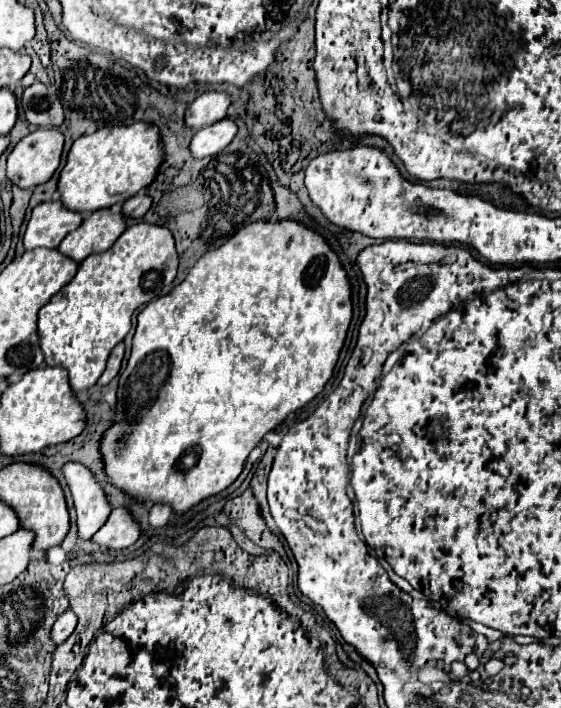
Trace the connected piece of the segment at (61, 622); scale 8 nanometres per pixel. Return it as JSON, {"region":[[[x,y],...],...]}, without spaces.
{"region":[[[66,610],[64,614],[58,616],[58,620],[56,620],[56,624],[54,624],[52,632],[50,632],[52,642],[54,642],[56,646],[64,644],[66,638],[74,632],[74,628],[76,628],[76,616],[74,616],[70,610]]]}

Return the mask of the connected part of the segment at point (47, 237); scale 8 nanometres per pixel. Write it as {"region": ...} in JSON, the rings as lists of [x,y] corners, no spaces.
{"region":[[[58,200],[42,202],[32,210],[32,216],[28,220],[26,232],[24,232],[24,248],[58,248],[62,238],[76,230],[82,222],[82,216],[78,212],[66,210]]]}

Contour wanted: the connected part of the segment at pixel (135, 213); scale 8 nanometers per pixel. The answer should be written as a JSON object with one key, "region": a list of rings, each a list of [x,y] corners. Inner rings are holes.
{"region":[[[142,190],[142,192],[138,192],[136,196],[132,196],[130,200],[124,202],[124,206],[122,206],[122,214],[124,214],[126,218],[142,218],[142,216],[148,212],[150,204],[152,204],[150,196]]]}

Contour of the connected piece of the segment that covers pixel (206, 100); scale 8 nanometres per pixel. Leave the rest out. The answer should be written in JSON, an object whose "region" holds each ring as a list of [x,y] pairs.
{"region":[[[204,92],[200,94],[186,110],[184,122],[192,130],[200,130],[204,126],[210,126],[226,116],[226,110],[230,106],[230,98],[226,94],[218,92]]]}

